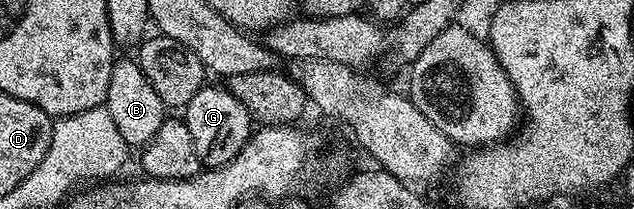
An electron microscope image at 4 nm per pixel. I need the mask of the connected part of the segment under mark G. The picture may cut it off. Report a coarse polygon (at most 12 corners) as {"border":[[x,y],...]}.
{"border":[[224,86],[200,88],[183,108],[205,169],[226,166],[254,131]]}

